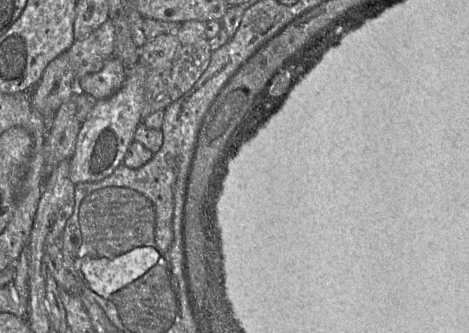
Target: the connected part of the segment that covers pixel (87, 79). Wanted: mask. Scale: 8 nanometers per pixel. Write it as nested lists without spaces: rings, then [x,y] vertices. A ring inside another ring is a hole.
[[[112,56],[100,71],[80,78],[77,88],[96,100],[105,99],[122,87],[126,76],[127,67],[117,57]]]

